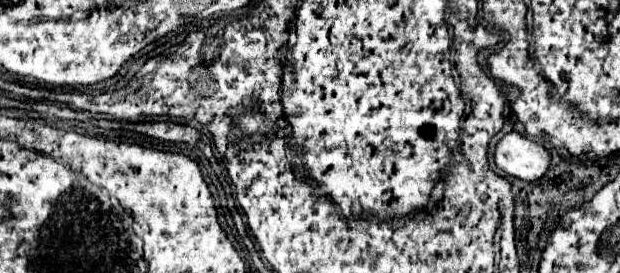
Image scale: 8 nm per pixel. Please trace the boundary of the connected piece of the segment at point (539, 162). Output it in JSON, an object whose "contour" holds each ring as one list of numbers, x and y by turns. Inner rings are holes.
{"contour":[[510,131,498,141,494,163,512,177,522,181,538,181,548,169,550,155,542,145,522,137,518,131]]}

